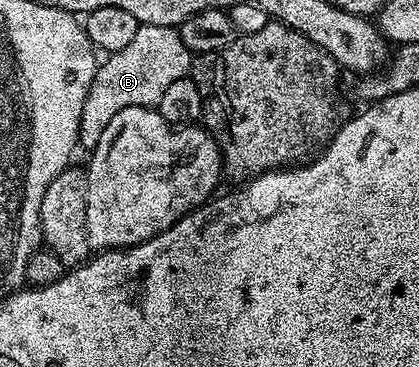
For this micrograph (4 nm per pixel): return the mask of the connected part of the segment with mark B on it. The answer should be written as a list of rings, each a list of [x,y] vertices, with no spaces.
[[[140,24],[137,34],[133,34],[133,42],[129,42],[125,50],[110,53],[104,59],[107,61],[98,65],[95,80],[85,98],[85,110],[81,110],[79,144],[87,150],[95,148],[101,138],[101,130],[109,126],[113,114],[129,106],[155,108],[165,90],[190,73],[192,59],[191,51],[179,37],[178,27]]]

